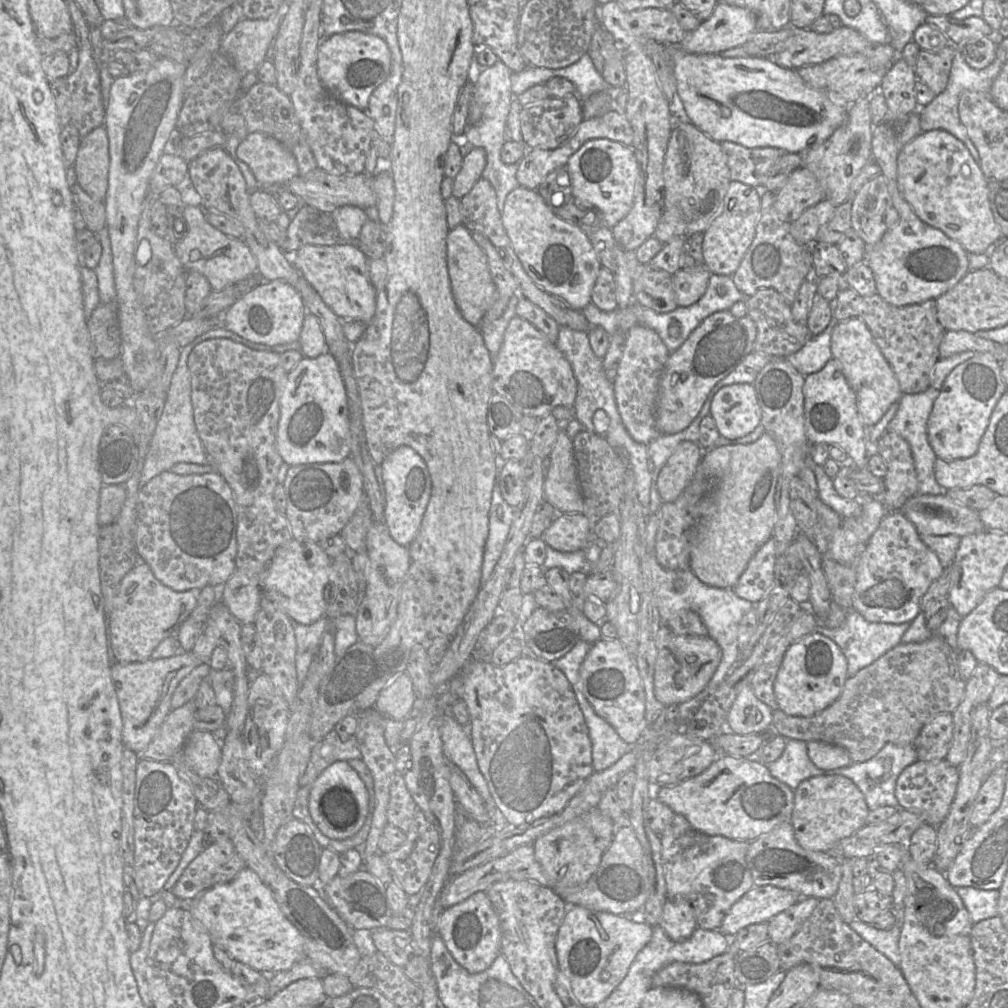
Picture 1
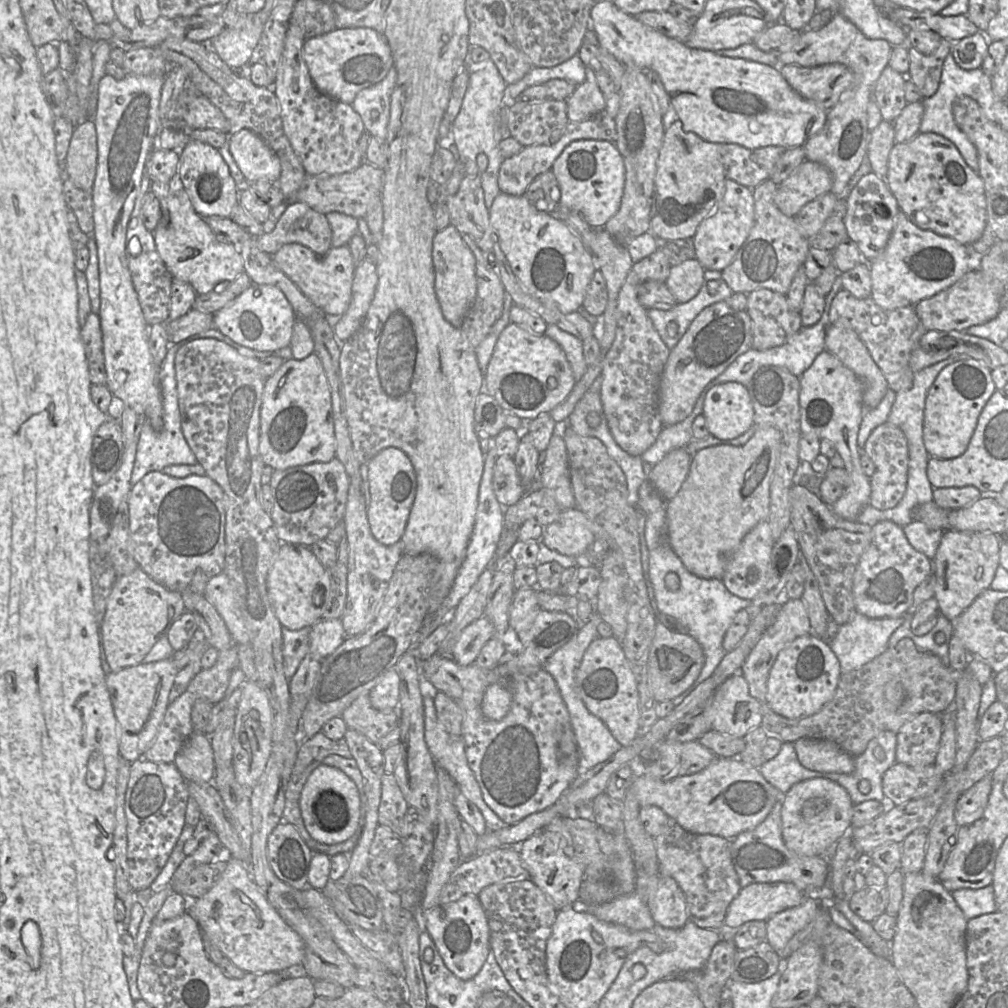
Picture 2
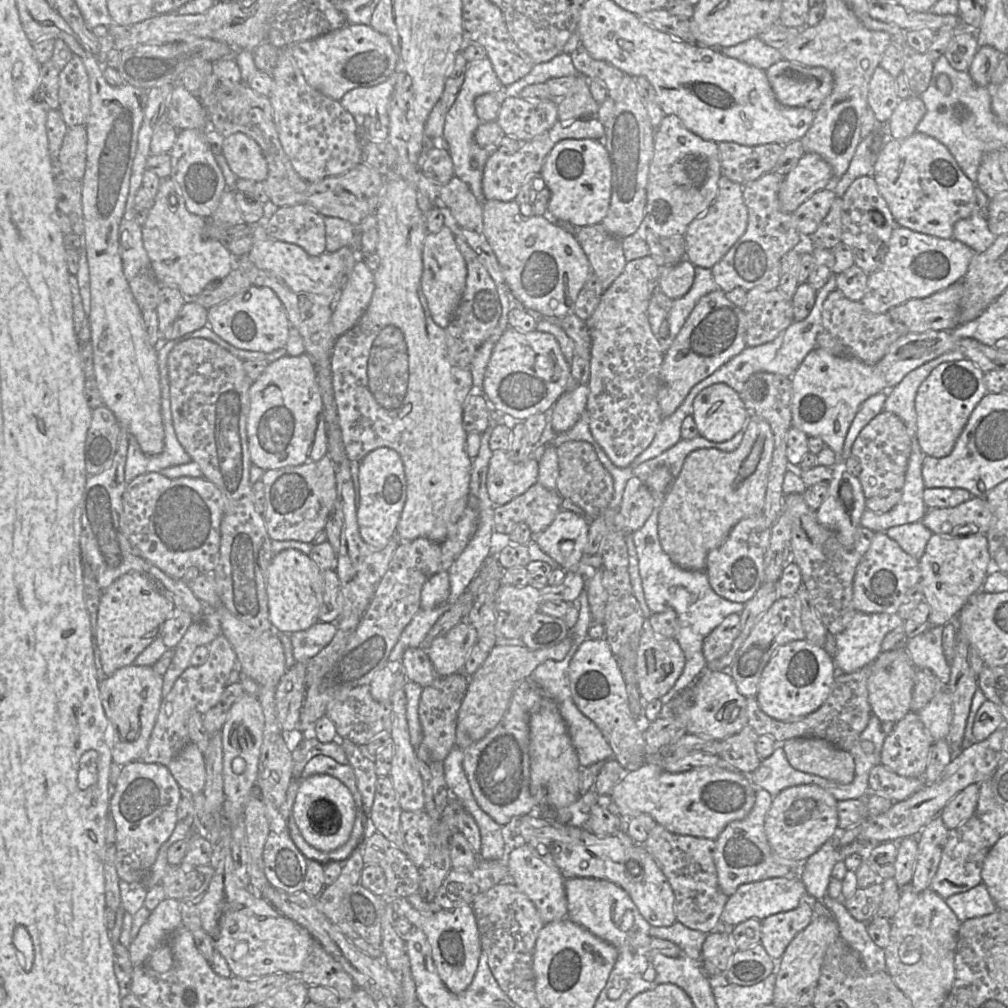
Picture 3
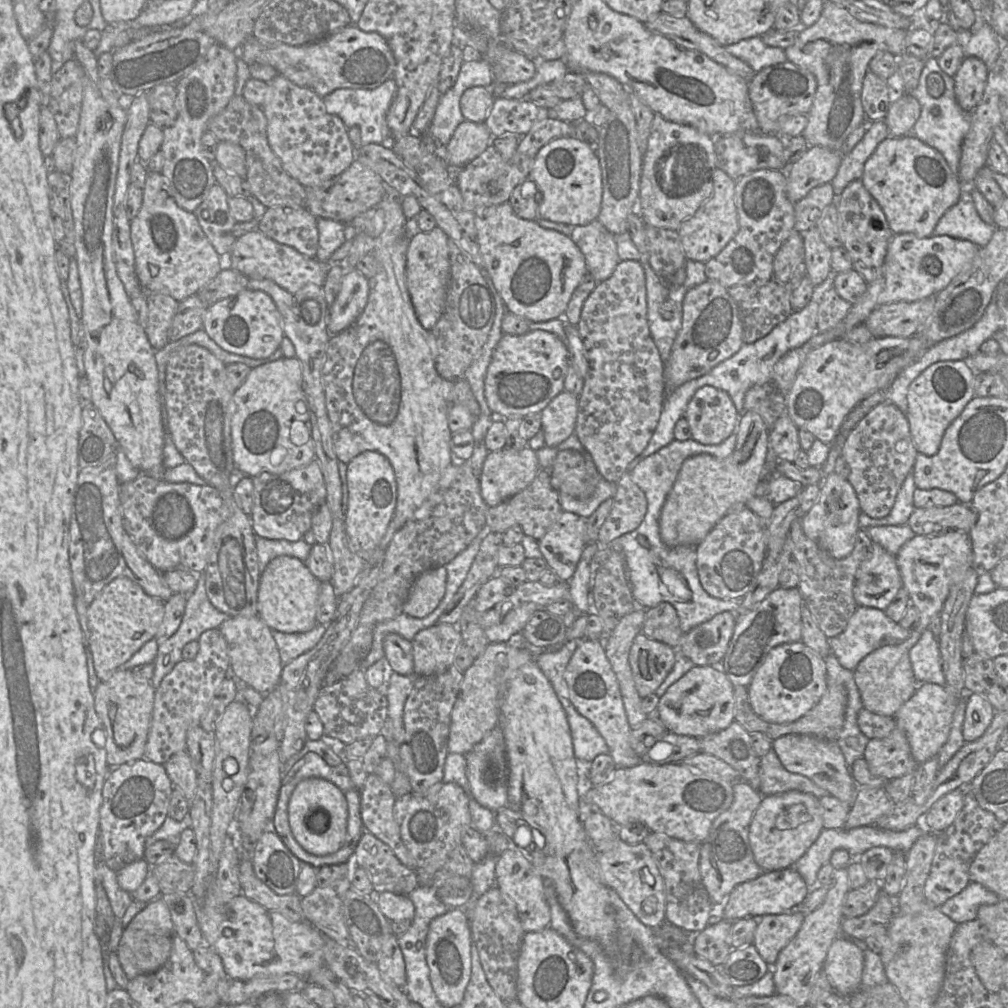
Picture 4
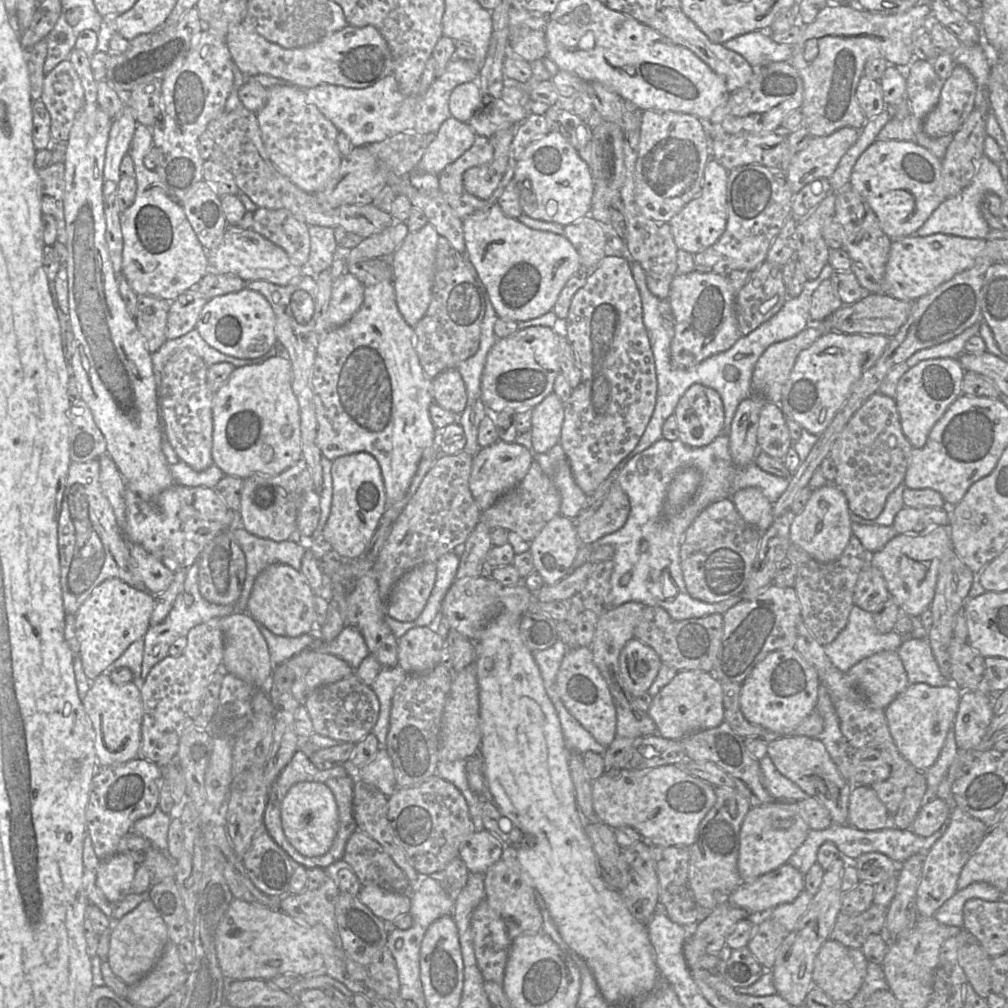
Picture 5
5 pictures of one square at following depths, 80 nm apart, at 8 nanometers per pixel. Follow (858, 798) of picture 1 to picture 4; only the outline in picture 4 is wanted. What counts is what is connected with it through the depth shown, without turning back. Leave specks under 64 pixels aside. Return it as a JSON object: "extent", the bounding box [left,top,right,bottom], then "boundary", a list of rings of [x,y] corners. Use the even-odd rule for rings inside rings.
{"extent":[748,791,824,872],"boundary":[[[789,791],[764,796],[754,813],[748,835],[757,864],[765,872],[794,867],[824,829],[822,814],[819,798],[812,794]]]}

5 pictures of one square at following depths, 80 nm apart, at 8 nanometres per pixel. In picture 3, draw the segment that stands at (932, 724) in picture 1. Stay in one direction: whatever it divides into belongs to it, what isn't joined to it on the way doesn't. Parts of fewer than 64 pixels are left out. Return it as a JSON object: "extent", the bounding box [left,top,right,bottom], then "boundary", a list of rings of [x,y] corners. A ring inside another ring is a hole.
{"extent":[880,712,934,777],"boundary":[[[909,712],[886,736],[880,765],[903,777],[922,777],[934,743],[918,713]]]}

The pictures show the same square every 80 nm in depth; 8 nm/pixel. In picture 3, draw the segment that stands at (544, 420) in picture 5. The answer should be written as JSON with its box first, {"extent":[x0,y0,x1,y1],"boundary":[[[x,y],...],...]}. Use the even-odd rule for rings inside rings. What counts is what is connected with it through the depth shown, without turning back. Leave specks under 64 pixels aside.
{"extent":[548,384,588,434],"boundary":[[[580,384],[567,389],[559,397],[548,414],[548,423],[556,434],[569,430],[580,419],[588,394],[588,385]]]}

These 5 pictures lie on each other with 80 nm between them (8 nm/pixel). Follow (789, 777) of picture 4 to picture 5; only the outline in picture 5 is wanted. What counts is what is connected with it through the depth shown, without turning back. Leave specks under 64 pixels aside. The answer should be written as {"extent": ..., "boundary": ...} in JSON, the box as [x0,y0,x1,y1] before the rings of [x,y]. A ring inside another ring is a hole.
{"extent":[760,755,812,801],"boundary":[[[767,755],[760,759],[760,768],[764,787],[775,800],[799,801],[812,797],[795,782],[783,776]]]}

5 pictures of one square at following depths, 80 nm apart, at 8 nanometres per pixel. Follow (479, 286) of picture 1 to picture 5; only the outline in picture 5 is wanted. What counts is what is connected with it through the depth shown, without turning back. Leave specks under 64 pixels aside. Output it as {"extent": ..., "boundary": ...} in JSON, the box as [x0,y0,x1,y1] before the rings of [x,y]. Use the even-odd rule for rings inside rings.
{"extent":[390,224,440,326],"boundary":[[[431,224],[409,233],[390,256],[398,309],[405,321],[415,326],[425,315],[432,298],[437,244],[440,236]]]}

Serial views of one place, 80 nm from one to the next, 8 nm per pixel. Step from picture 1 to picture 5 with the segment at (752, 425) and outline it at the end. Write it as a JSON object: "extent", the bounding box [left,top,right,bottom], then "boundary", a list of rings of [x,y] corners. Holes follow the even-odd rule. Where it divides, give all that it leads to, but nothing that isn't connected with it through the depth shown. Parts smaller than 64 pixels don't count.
{"extent":[674,384,723,446],"boundary":[[[693,384],[679,400],[674,414],[679,440],[688,446],[706,446],[723,433],[723,402],[713,388]]]}

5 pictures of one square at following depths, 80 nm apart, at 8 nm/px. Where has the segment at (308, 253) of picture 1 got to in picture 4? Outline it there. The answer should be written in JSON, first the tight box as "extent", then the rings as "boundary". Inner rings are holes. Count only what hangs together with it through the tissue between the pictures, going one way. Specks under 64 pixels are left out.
{"extent":[221,229,353,293],"boundary":[[[254,229],[238,237],[230,251],[221,256],[224,261],[224,269],[237,270],[249,279],[270,279],[287,291],[294,293],[307,284],[322,287],[329,270],[345,259],[350,253],[352,245],[353,237],[345,240],[328,261],[321,262],[315,257],[309,258],[301,254],[290,246],[280,244],[265,236],[258,229]]]}

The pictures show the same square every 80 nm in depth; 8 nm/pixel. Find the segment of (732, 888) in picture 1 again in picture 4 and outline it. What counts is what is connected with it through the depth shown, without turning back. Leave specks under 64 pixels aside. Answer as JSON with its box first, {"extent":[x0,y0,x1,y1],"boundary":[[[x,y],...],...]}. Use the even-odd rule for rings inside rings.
{"extent":[644,832,715,933],"boundary":[[[651,832],[644,843],[653,853],[666,891],[666,922],[682,928],[688,933],[699,933],[709,925],[715,904],[703,885],[700,869],[700,844],[671,838],[665,834]]]}

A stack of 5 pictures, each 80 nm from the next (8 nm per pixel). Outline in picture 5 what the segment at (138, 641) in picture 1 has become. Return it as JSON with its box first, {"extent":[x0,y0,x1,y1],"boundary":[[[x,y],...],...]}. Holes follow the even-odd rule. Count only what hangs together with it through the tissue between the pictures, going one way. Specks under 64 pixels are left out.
{"extent":[69,578,155,682],"boundary":[[[109,578],[98,585],[88,599],[75,613],[75,636],[69,639],[69,645],[82,663],[83,671],[91,682],[107,672],[110,665],[117,660],[135,641],[142,640],[151,626],[150,619],[155,605],[155,596],[147,591],[138,590],[118,578]]]}

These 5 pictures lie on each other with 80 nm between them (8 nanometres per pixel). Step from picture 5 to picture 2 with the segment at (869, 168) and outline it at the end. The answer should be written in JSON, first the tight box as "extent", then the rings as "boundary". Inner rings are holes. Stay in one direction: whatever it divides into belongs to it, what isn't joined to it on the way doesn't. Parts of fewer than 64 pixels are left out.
{"extent":[886,132,987,246],"boundary":[[[932,132],[918,133],[907,142],[895,143],[889,153],[886,183],[899,210],[918,228],[954,239],[965,246],[982,236],[987,219],[987,192],[983,180],[967,165],[956,146],[943,136]]]}

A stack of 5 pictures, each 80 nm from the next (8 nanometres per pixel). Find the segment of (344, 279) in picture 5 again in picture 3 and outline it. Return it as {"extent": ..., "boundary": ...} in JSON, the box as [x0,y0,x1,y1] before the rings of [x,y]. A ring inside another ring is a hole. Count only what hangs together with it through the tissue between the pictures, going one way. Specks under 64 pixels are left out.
{"extent":[331,260,374,337],"boundary":[[[358,260],[332,309],[331,330],[335,337],[349,331],[366,310],[374,290],[374,273]]]}

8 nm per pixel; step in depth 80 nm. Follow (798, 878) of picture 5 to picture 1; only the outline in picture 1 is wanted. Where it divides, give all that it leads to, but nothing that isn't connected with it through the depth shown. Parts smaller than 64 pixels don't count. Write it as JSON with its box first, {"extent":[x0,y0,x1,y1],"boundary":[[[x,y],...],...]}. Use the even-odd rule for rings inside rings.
{"extent":[721,885,800,935],"boundary":[[[754,885],[729,909],[721,929],[735,935],[751,924],[768,923],[774,916],[800,901],[797,893],[774,885]]]}

